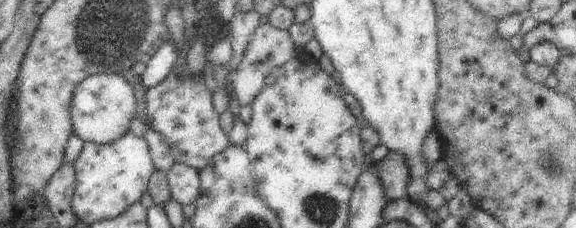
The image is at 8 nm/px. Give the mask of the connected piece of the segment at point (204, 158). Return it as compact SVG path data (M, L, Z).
M186 61L179 67L182 69L180 71L175 66L158 85L148 88L145 93L146 129L160 133L170 143L176 163L184 163L202 171L214 159L214 155L228 147L229 139L220 126L219 114L212 104L213 92L206 87L204 75L192 75Z

